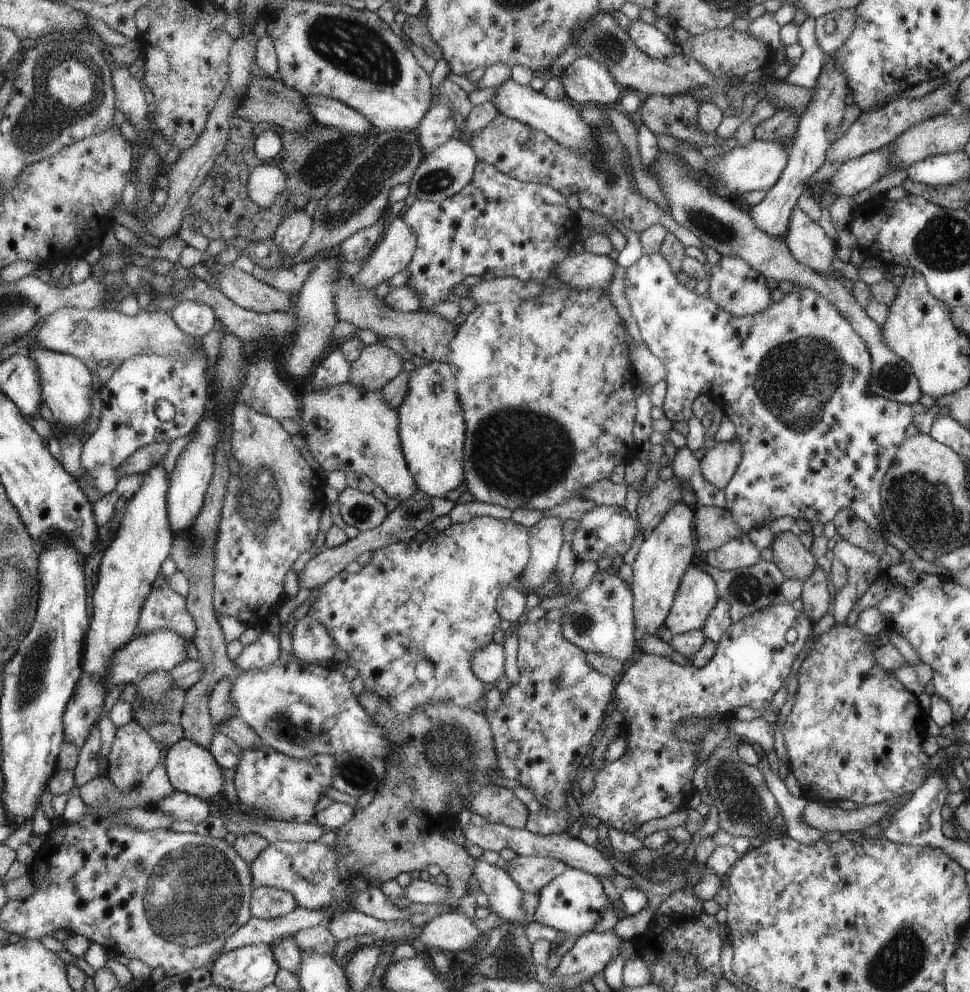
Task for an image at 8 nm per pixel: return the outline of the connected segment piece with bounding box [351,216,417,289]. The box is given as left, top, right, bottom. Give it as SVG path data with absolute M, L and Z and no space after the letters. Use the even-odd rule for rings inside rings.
M401 216L396 217L384 233L384 240L364 260L362 270L351 279L365 289L374 289L385 280L390 280L394 274L407 268L416 241L417 236L411 226Z

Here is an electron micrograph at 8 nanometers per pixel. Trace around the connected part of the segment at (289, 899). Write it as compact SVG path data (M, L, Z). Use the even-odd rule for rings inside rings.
M258 887L251 894L252 917L266 920L283 917L296 907L298 903L290 891L276 887Z

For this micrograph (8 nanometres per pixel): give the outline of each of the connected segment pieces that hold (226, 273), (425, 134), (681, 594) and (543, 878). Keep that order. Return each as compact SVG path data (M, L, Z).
M232 264L218 265L209 271L220 272L222 292L240 308L257 313L286 312L292 308L291 296L288 293L258 280L252 273L237 269Z
M438 102L435 107L428 110L415 132L424 154L431 155L456 134L456 126L454 119L451 118L450 109Z
M698 564L683 574L675 604L668 613L667 625L673 635L702 629L719 601L718 583Z
M517 855L508 861L507 873L525 892L540 894L541 888L553 878L560 876L569 866L564 861L550 857Z

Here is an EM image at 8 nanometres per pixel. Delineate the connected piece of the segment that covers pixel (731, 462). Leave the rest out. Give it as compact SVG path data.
M736 437L730 442L717 442L708 450L700 466L702 474L716 488L725 488L743 459L743 446Z

